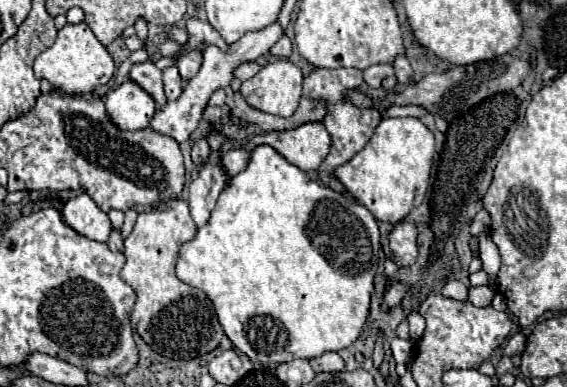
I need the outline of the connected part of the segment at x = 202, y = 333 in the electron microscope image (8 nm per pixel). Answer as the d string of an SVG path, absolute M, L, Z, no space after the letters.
M183 199L161 201L151 213L141 213L131 235L125 239L123 255L127 259L121 279L137 293L137 303L131 313L131 325L141 339L157 353L171 359L193 359L217 349L223 329L213 321L215 309L201 289L181 283L175 277L175 261L179 247L193 239L197 231L191 219L189 205Z

